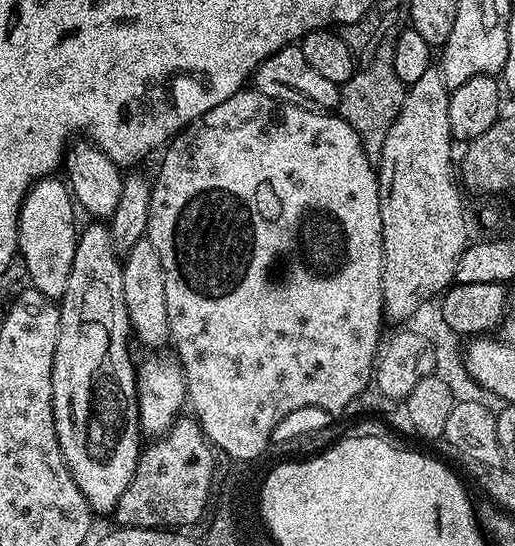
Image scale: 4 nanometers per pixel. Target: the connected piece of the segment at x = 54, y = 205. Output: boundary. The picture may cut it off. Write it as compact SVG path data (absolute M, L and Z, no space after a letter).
M52 175L50 177L43 177L39 181L35 182L31 186L31 190L25 195L25 199L21 203L19 208L19 247L17 250L18 256L23 257L23 265L27 268L27 277L29 280L30 288L41 291L41 295L52 299L61 299L65 295L65 287L69 287L69 271L73 271L73 255L77 255L77 243L79 242L79 233L77 228L75 229L75 209L77 213L77 205L71 196L71 190L66 182L66 180L60 179L58 181L58 176Z

